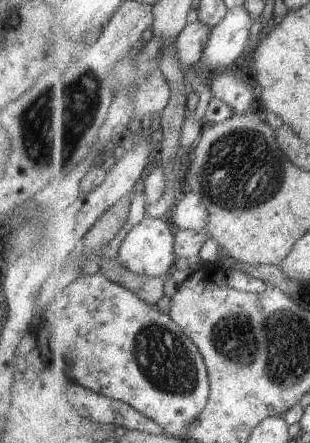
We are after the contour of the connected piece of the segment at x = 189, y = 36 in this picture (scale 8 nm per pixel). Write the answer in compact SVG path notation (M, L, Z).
M197 19L188 23L178 35L175 45L179 51L179 61L185 69L196 67L203 57L205 45L208 44L213 29L214 27L209 27Z

